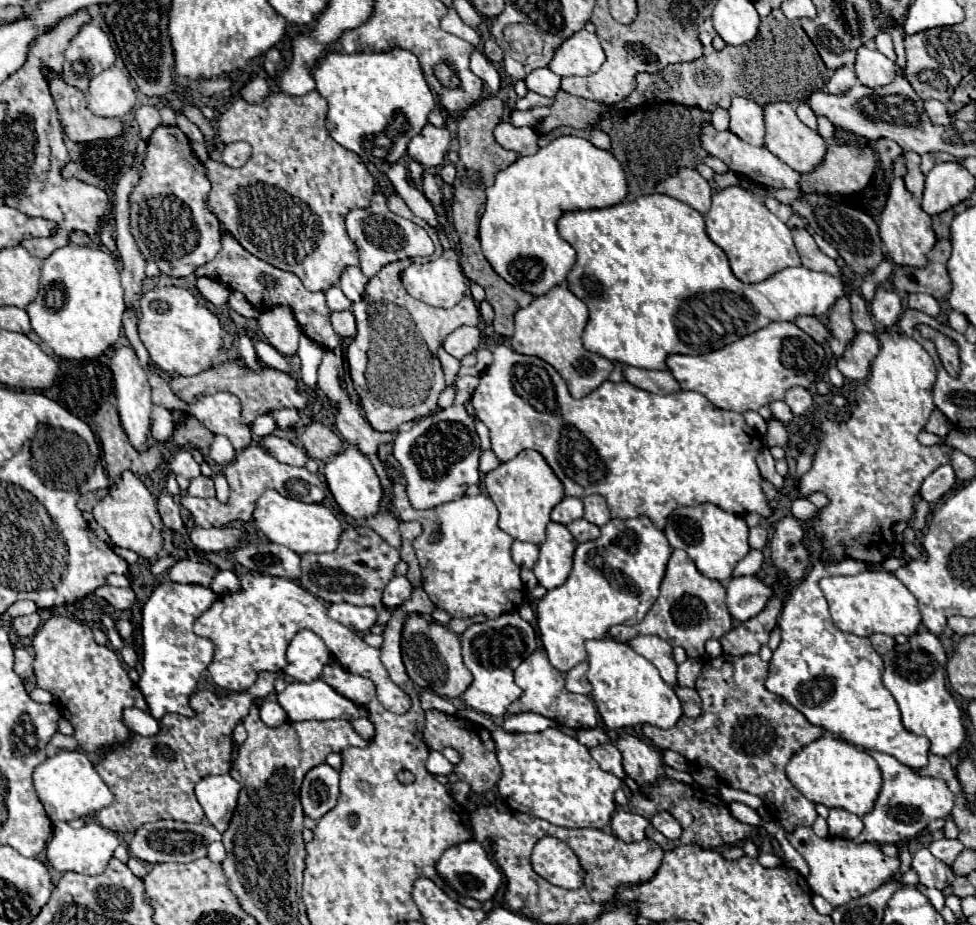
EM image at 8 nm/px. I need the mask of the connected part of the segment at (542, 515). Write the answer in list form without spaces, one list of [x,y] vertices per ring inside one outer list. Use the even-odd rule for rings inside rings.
[[[535,450],[519,452],[513,460],[503,462],[499,468],[485,474],[485,488],[489,498],[499,510],[499,528],[511,538],[531,544],[545,542],[545,526],[549,524],[549,512],[565,496],[563,484],[553,476],[545,458]]]

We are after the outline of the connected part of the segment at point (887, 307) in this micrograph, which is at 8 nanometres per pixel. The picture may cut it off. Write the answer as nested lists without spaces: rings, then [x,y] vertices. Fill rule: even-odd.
[[[879,286],[875,292],[875,298],[871,302],[871,314],[883,326],[897,324],[899,314],[901,314],[901,300],[899,300],[897,292]]]

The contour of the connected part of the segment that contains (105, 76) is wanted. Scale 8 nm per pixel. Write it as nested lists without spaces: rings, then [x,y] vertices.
[[[109,68],[99,76],[91,78],[87,90],[87,108],[95,116],[123,118],[135,106],[135,90],[119,68]]]

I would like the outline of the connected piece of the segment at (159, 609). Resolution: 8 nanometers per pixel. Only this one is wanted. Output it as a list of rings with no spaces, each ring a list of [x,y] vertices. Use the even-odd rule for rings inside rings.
[[[161,582],[151,592],[149,600],[143,606],[143,674],[137,682],[139,690],[145,696],[149,714],[155,720],[161,720],[165,714],[193,716],[189,706],[189,696],[193,694],[203,670],[213,660],[213,642],[209,638],[195,636],[193,624],[199,614],[203,614],[217,594],[201,584],[177,584]]]

